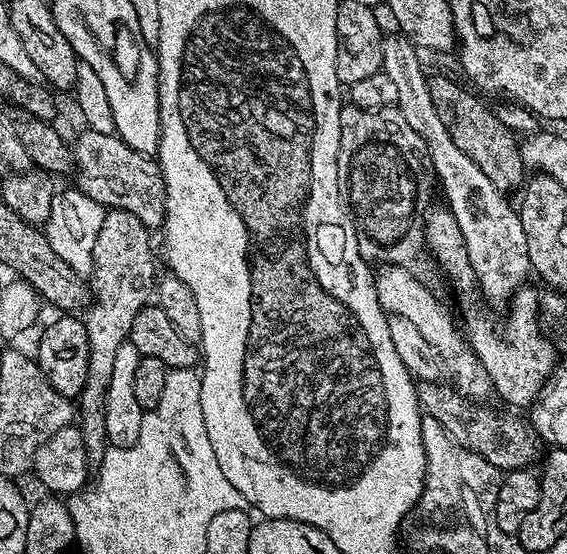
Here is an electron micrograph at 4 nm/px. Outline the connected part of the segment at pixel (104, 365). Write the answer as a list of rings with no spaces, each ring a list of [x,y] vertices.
[[[108,209],[103,216],[101,232],[97,232],[97,244],[93,246],[93,268],[89,275],[89,285],[93,291],[91,305],[85,311],[87,335],[89,336],[89,376],[85,380],[85,388],[77,399],[77,425],[83,434],[87,461],[99,464],[103,461],[103,453],[109,449],[107,428],[105,426],[105,404],[109,380],[113,378],[113,356],[117,356],[117,348],[128,341],[133,319],[137,312],[152,301],[157,290],[157,273],[155,274],[155,254],[151,251],[152,231],[128,210]]]

